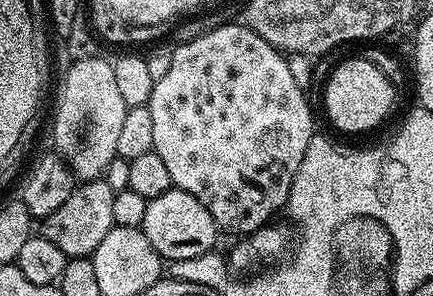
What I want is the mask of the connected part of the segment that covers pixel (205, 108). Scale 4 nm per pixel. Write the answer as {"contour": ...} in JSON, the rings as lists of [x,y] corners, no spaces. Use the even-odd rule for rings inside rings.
{"contour":[[[222,23],[218,29],[207,31],[207,35],[199,35],[199,39],[191,39],[187,43],[177,45],[171,55],[171,67],[167,67],[167,75],[163,79],[153,82],[151,99],[148,107],[151,111],[151,120],[155,130],[155,143],[153,152],[163,159],[167,166],[167,172],[171,175],[176,188],[187,191],[187,195],[195,195],[207,211],[211,211],[211,219],[215,219],[218,230],[229,233],[241,233],[237,235],[248,235],[270,224],[277,212],[284,210],[289,204],[289,192],[291,183],[299,171],[299,163],[303,163],[303,151],[307,151],[307,143],[315,136],[313,129],[313,113],[309,110],[309,101],[293,74],[293,69],[288,65],[286,54],[276,49],[267,39],[263,39],[257,32],[244,23],[229,25]]]}

